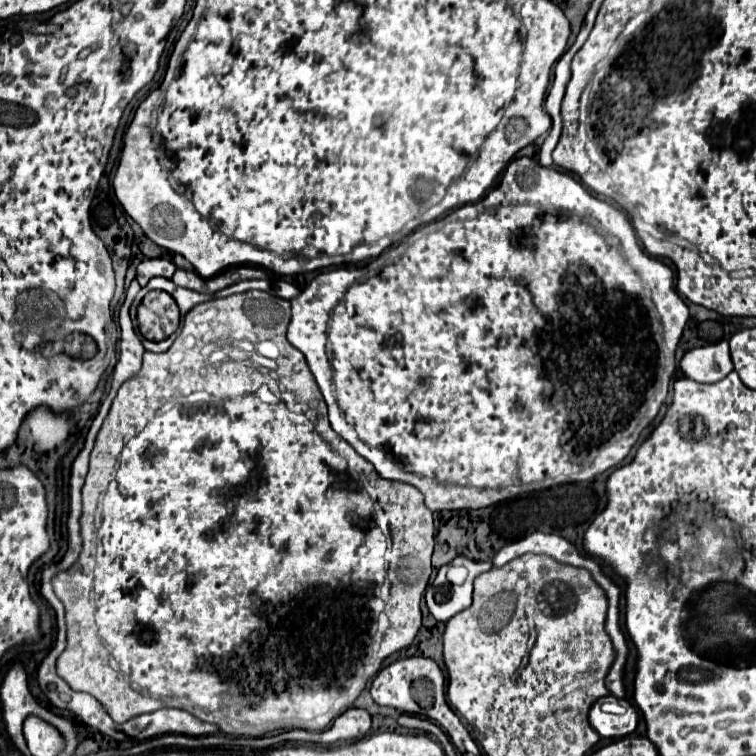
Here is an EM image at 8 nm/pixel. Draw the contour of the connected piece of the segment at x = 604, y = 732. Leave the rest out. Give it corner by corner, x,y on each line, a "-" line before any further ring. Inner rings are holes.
612,695
600,698
590,709
588,721
600,737
620,739
630,735
638,725
640,713
629,701

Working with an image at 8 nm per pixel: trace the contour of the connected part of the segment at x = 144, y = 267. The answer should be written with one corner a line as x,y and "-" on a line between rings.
144,259
140,265
138,265
138,273
136,273
136,279
138,283
144,287
152,277
172,277
176,271
176,265
168,259

